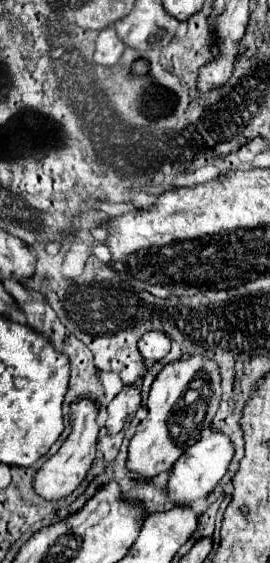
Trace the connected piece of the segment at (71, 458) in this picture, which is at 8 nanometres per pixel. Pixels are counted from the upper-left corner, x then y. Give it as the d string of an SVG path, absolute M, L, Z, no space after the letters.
M81 396L71 402L71 434L61 444L59 452L53 454L35 474L35 492L39 496L43 496L45 500L59 500L59 498L69 496L85 478L87 470L91 468L91 464L95 460L95 452L97 452L97 436L99 436L97 416L99 416L99 412L101 412L101 408L97 406L95 400L91 400L91 396Z

